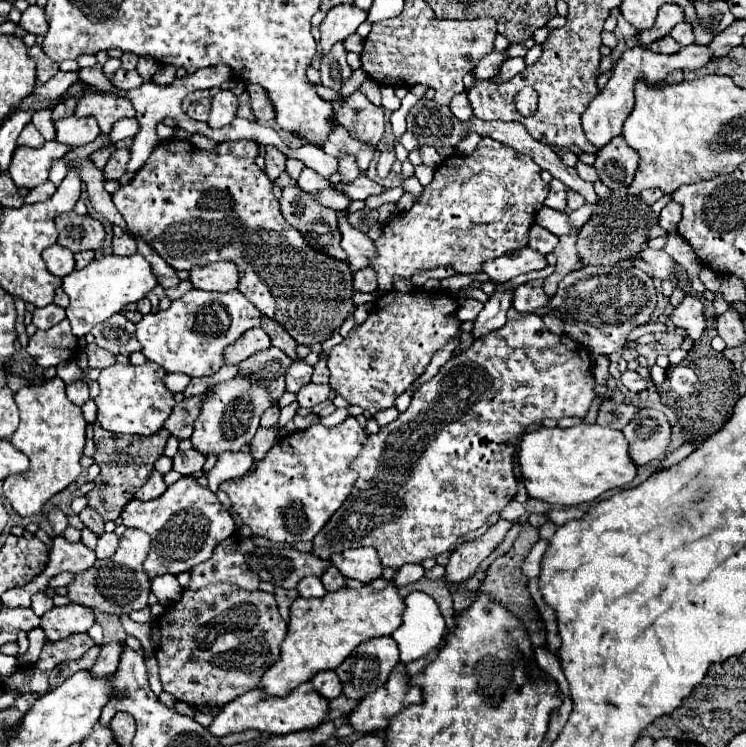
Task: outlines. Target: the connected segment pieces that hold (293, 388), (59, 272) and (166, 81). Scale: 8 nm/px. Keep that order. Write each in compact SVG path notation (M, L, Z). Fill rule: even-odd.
M295 360L291 362L285 382L287 382L287 390L289 392L299 392L305 384L309 384L309 378L313 374L313 368L309 364L305 364L303 360Z
M53 244L51 248L47 248L43 252L43 260L45 260L49 272L55 274L55 276L59 276L59 278L63 278L71 270L75 270L73 252L67 250L67 248L63 248L63 246L59 246L59 244Z
M159 66L157 74L153 76L153 82L159 86L169 86L175 80L175 68L173 66Z

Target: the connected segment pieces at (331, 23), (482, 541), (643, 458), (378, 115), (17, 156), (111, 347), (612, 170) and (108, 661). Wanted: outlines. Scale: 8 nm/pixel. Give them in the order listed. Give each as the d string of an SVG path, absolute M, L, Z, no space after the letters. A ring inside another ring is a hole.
M339 4L331 12L327 12L325 20L319 26L319 30L321 30L319 44L323 48L323 54L327 50L331 50L331 46L335 42L345 40L351 34L355 34L357 26L365 20L367 20L367 10L361 10L355 4Z
M499 520L495 526L489 526L489 530L483 536L459 544L455 552L451 552L449 564L445 568L445 580L451 584L459 584L471 578L473 572L479 568L479 564L503 542L511 526L513 524L507 520Z
M639 410L621 430L629 442L629 458L635 466L663 458L671 438L671 426L659 410Z
M316 85L316 90L323 96L323 99L335 100L341 104L335 118L337 122L349 130L355 138L359 138L363 144L377 148L379 140L383 138L383 110L381 106L373 106L363 92L353 92L349 96L341 96L341 92L335 92L331 88Z
M57 140L45 142L41 148L19 146L19 148L15 150L15 154L13 154L13 162L11 162L11 166L9 166L9 176L11 176L11 180L13 180L19 188L35 188L35 186L47 182L51 162L57 160L57 158L63 158L67 152L69 152L69 146L67 146L67 144L59 144Z
M115 314L107 322L101 322L91 330L91 334L95 336L95 344L109 350L111 354L129 356L141 350L141 344L135 338L135 324L123 314Z
M615 136L603 150L599 150L597 160L595 160L595 170L599 174L599 180L611 188L627 188L633 182L635 170L637 170L639 154L623 142L621 136Z
M111 642L107 646L101 646L101 654L97 658L97 662L89 668L91 676L109 676L115 672L115 666L119 664L119 650L121 642Z

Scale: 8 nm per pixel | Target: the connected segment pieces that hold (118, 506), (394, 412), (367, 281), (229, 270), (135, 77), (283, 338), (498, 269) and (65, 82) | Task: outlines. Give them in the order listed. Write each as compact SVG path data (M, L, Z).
M99 424L93 426L95 432L95 464L101 468L99 476L95 478L95 486L87 492L87 506L97 510L105 522L117 520L121 516L123 506L135 496L135 492L147 482L149 474L153 472L153 464L163 454L165 442L171 436L165 428L151 434L151 436L131 436L131 434L113 434Z
M393 406L393 408L387 408L387 410L377 412L373 418L377 420L377 424L379 424L379 426L387 426L387 424L389 424L389 422L393 422L397 416L399 416L399 410Z
M371 268L355 272L353 274L353 288L355 288L355 292L375 292L377 290L375 272Z
M217 262L207 266L193 266L189 272L189 282L199 290L231 292L237 290L239 272L233 262Z
M119 68L111 76L111 84L117 86L117 88L123 88L123 90L129 90L129 88L141 86L143 84L143 78L137 74L137 70L123 70L123 68Z
M261 316L261 328L269 334L273 346L277 346L279 350L283 350L291 360L297 358L297 354L295 354L297 342L283 330L283 326L279 322L275 322L275 320L267 318L267 316Z
M527 246L527 248L523 248L515 254L505 254L503 258L485 262L483 272L487 272L495 282L503 284L503 282L509 282L511 278L515 278L519 274L527 274L527 272L533 272L533 270L543 270L545 266L547 266L545 256Z
M57 72L47 84L37 86L35 90L39 90L39 94L51 94L51 98L55 98L57 94L65 92L71 84L75 84L79 80L77 72Z

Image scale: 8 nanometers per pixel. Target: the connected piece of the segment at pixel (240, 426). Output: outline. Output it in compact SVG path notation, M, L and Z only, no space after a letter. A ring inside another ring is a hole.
M239 372L235 378L227 382L209 386L201 414L193 422L193 434L189 440L193 442L193 448L199 450L201 454L211 454L211 452L221 454L227 450L237 452L243 446L247 446L255 436L261 414L275 404L277 402L271 398L265 386L251 382L251 376Z

